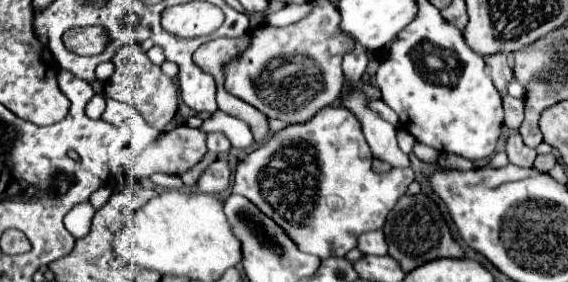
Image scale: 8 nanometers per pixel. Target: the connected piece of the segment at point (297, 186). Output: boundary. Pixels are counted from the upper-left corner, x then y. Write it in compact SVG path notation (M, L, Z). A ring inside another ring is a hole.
M324 108L312 120L304 124L292 124L282 132L276 132L266 140L264 146L248 154L236 168L236 182L232 192L246 196L254 202L268 218L280 222L288 236L298 244L300 250L330 258L344 256L356 248L356 238L370 230L380 230L386 222L388 212L396 206L398 198L406 194L408 184L414 180L410 168L390 170L386 174L372 172L372 152L364 140L360 122L346 108Z

